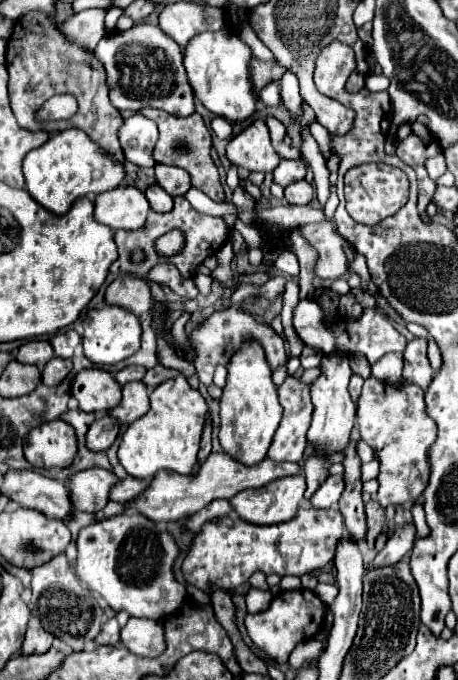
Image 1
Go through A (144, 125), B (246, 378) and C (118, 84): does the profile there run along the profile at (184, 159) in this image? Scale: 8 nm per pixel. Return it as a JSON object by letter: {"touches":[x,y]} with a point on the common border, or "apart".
{"A":{"touches":[158,134]},"B":"apart","C":{"touches":[166,111]}}

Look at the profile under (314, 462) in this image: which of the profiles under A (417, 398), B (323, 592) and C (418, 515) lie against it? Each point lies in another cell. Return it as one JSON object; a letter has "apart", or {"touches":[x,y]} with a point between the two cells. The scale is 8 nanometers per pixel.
{"A":"apart","B":"apart","C":"apart"}

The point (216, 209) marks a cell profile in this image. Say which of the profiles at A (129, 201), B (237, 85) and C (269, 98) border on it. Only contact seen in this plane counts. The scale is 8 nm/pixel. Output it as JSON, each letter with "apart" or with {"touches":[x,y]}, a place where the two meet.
{"A":"apart","B":"apart","C":"apart"}

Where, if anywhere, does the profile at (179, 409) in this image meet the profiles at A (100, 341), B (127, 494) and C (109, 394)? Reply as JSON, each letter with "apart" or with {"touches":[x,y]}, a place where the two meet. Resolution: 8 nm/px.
{"A":"apart","B":{"touches":[138,478]},"C":"apart"}

